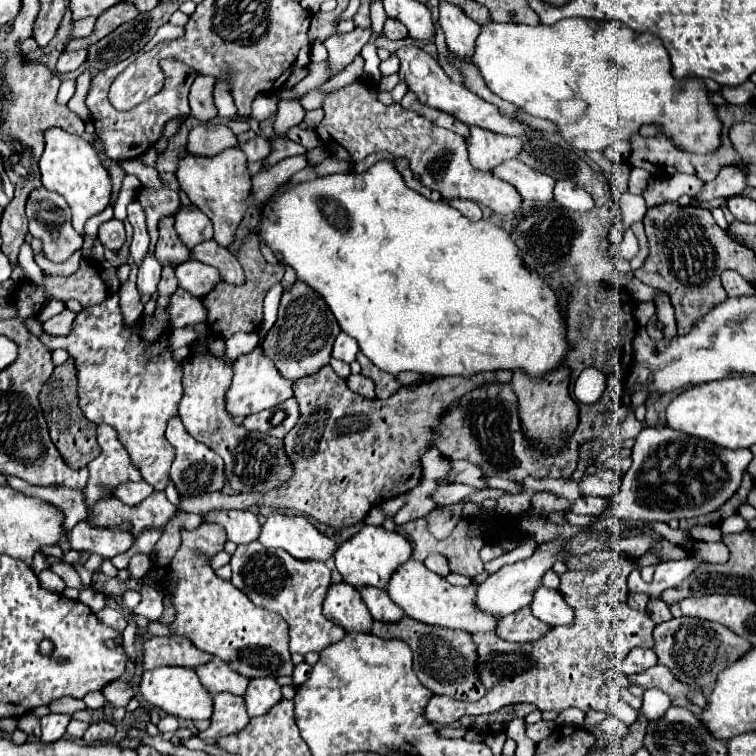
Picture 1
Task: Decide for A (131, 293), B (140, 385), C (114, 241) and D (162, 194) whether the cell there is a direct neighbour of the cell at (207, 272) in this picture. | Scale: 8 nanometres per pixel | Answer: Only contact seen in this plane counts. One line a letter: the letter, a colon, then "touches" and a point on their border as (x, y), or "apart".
A: apart
B: touches (175, 276)
C: apart
D: apart

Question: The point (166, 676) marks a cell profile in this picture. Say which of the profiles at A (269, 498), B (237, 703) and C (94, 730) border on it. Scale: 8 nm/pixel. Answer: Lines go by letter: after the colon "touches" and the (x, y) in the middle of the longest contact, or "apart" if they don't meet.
A: apart
B: touches (212, 707)
C: apart

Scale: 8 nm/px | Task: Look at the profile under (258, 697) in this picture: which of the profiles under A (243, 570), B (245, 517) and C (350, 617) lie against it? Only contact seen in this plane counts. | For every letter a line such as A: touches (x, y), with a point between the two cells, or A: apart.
A: apart
B: apart
C: apart

